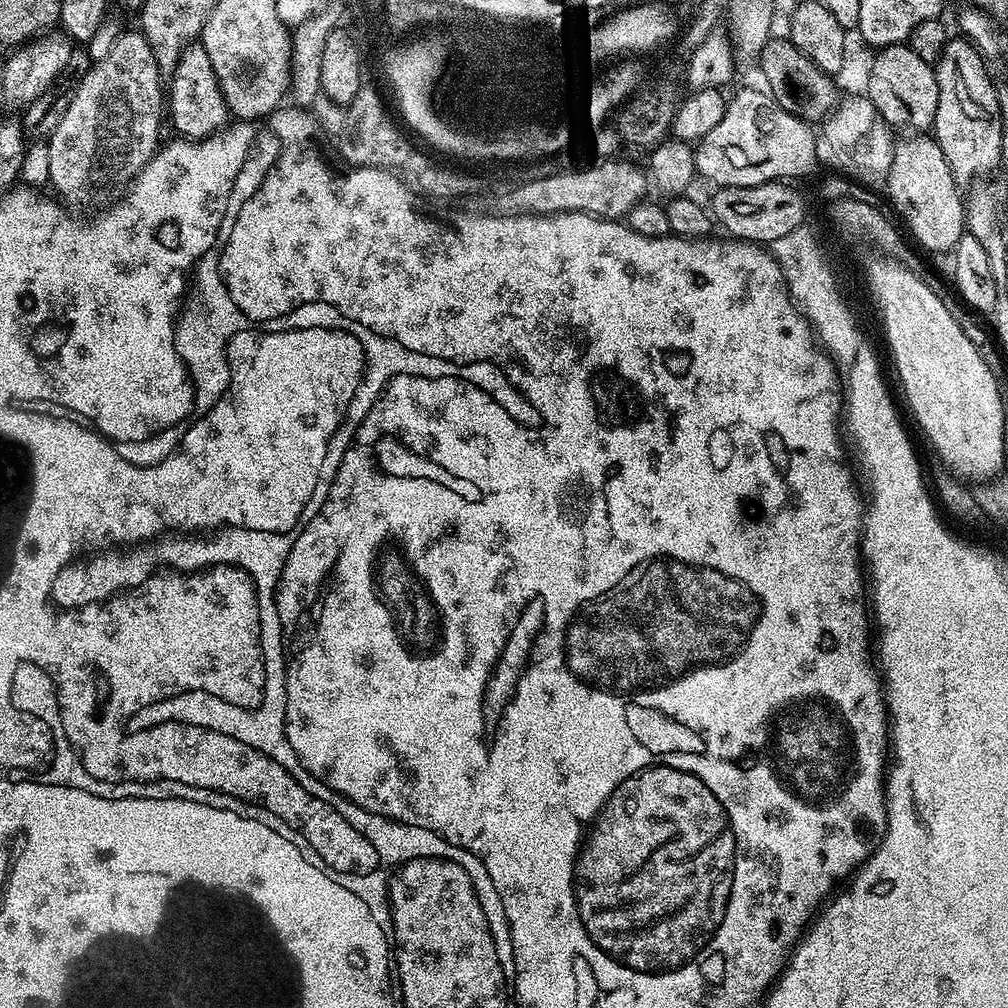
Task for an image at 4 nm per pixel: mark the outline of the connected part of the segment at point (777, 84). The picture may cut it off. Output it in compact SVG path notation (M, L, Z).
M775 38L763 48L758 58L758 65L767 82L769 95L772 95L780 108L809 122L817 122L836 107L840 94L837 94L833 80L827 73L821 71L812 60L791 42L791 39Z

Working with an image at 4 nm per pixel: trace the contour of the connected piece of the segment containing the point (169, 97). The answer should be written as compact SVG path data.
M197 42L185 48L176 69L170 73L170 80L172 86L169 85L166 94L166 112L170 120L172 116L177 137L199 142L229 126L230 113L218 86L214 66L210 66L210 54L206 54L203 43Z

